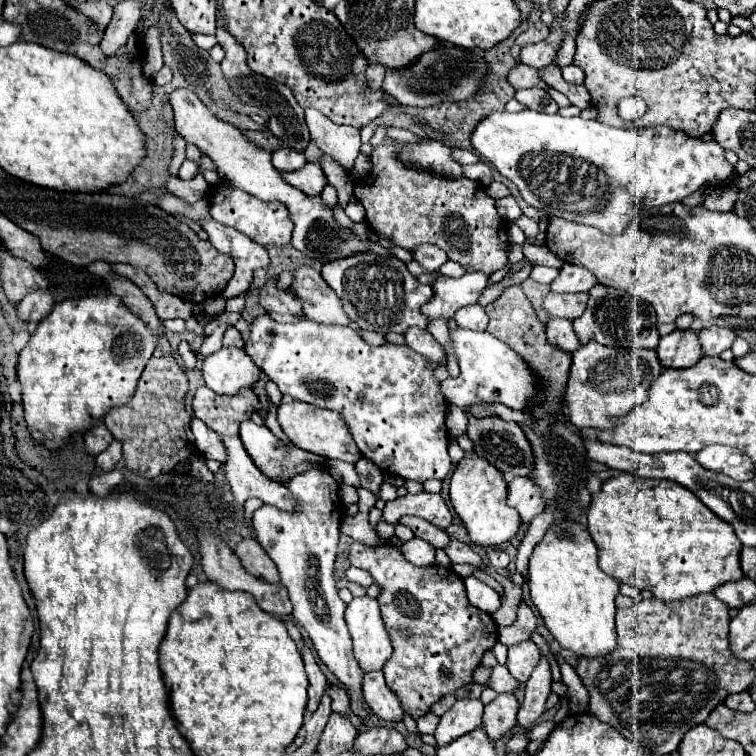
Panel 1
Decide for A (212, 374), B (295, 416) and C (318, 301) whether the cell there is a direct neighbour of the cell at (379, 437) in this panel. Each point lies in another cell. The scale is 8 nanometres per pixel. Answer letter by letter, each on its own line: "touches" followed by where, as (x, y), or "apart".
A: touches (252, 360)
B: touches (341, 415)
C: touches (326, 323)

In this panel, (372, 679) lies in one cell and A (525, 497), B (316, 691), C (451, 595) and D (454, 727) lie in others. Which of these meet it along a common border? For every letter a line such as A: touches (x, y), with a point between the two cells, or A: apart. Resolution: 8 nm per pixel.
A: apart
B: apart
C: touches (393, 692)
D: apart

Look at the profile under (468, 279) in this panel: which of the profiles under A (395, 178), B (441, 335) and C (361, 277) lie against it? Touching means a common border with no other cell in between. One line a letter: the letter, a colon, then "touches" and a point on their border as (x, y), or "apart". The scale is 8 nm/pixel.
A: touches (478, 271)
B: touches (438, 318)
C: touches (425, 302)

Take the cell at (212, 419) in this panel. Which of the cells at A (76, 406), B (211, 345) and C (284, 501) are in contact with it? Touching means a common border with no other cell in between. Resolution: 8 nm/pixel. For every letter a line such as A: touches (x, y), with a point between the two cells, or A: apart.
A: apart
B: apart
C: touches (230, 436)

